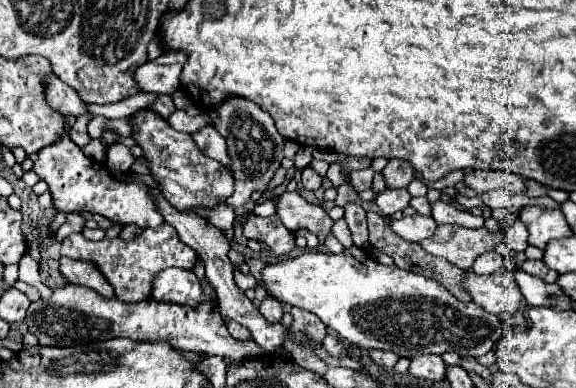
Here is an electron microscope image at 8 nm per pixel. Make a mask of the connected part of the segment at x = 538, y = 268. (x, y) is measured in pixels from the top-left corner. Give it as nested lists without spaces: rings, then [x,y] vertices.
[[[526,260],[526,262],[522,264],[522,270],[526,270],[528,274],[534,274],[534,276],[546,280],[546,282],[556,282],[558,276],[560,276],[558,272],[552,272],[542,260]]]

